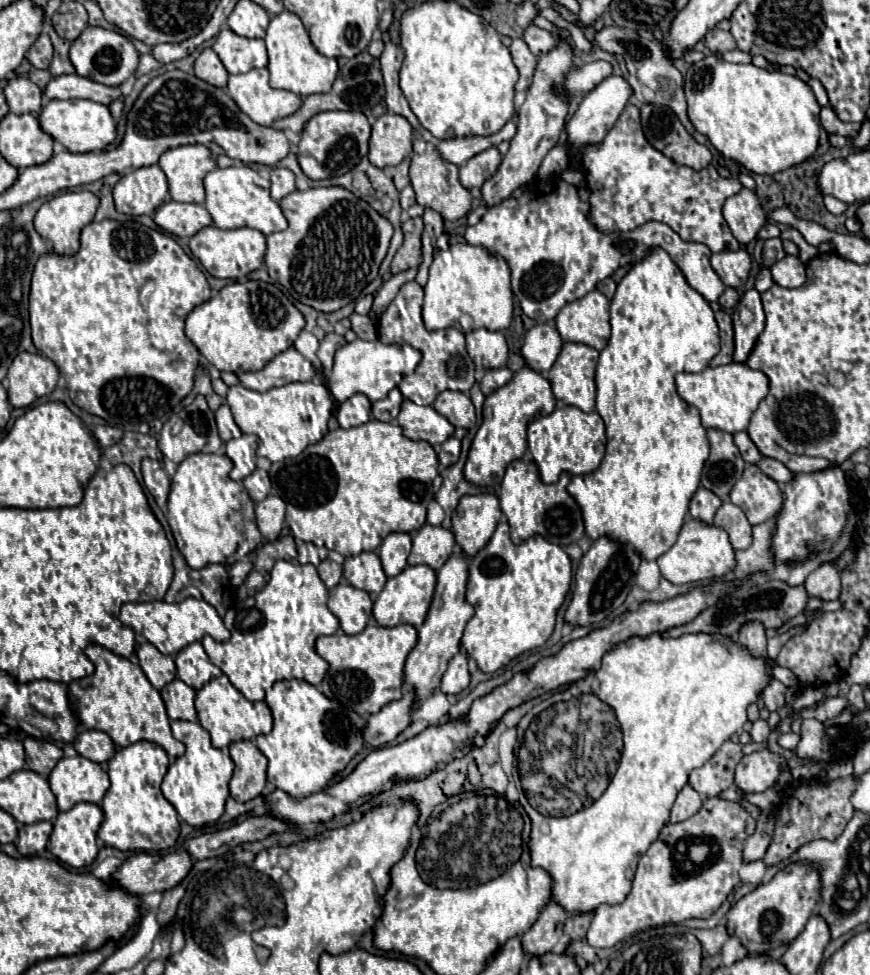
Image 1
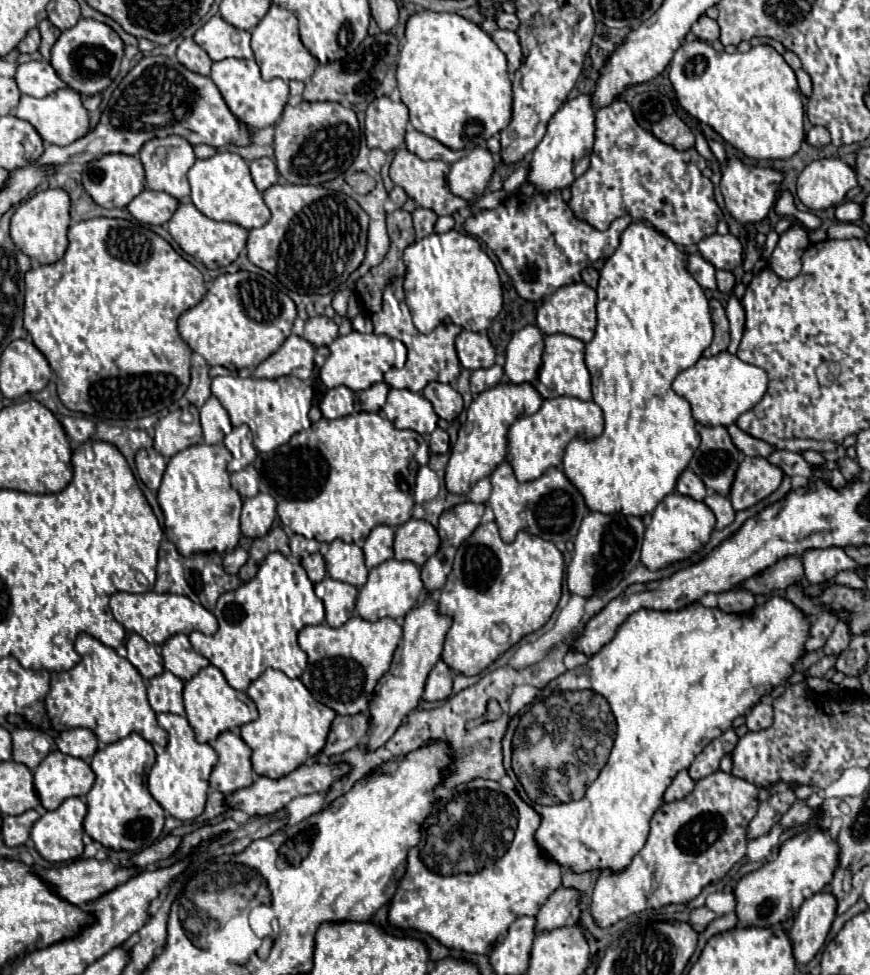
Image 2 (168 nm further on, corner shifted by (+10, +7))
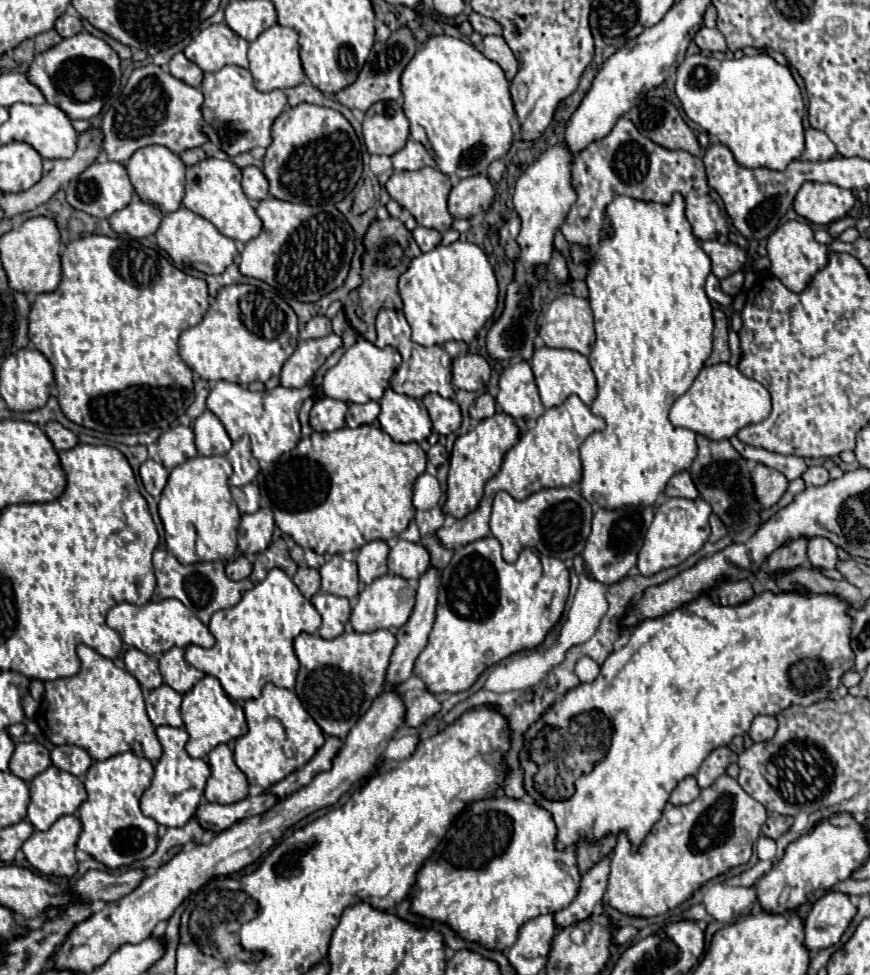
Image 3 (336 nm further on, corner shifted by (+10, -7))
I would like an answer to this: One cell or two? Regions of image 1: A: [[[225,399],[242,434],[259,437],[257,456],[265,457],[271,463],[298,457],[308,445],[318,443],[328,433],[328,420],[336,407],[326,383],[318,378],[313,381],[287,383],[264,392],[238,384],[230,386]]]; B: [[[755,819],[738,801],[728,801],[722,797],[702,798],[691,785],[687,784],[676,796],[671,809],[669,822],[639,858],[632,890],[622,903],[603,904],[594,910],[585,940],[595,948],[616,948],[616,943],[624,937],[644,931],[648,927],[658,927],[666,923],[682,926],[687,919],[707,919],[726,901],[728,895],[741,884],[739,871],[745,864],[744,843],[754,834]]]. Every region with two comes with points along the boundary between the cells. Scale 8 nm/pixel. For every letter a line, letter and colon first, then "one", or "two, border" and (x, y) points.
A: one
B: two, border (703, 798), (694, 814), (684, 820), (668, 822)

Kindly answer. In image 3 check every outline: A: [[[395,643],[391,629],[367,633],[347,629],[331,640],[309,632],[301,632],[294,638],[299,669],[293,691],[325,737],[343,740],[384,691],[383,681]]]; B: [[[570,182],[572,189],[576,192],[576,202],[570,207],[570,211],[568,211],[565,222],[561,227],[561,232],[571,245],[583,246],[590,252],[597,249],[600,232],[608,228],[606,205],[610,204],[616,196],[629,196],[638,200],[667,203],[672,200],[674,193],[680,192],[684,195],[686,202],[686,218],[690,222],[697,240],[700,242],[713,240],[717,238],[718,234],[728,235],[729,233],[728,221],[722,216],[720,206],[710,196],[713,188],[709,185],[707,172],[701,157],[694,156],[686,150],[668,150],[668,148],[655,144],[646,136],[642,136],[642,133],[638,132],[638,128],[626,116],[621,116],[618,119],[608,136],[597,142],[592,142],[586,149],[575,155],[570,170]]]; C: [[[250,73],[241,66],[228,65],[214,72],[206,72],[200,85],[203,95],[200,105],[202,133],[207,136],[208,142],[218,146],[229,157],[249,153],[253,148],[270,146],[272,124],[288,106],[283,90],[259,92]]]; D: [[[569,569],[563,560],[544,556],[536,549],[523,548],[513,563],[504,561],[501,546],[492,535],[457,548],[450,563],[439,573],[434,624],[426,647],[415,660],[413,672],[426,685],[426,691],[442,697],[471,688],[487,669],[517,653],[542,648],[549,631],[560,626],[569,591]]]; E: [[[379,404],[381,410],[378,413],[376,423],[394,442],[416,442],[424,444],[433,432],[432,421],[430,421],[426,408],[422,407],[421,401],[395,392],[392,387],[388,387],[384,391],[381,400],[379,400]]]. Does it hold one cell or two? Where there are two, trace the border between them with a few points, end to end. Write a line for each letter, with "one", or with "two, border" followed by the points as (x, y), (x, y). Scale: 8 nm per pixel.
A: one
B: one
C: one
D: one
E: one

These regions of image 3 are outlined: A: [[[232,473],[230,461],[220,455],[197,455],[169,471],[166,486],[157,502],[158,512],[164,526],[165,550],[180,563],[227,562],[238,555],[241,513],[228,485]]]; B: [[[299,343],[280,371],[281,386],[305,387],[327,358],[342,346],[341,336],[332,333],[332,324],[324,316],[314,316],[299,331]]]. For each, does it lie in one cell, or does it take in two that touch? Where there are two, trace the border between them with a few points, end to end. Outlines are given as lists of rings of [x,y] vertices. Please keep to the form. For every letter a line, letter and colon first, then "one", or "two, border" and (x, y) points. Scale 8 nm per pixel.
A: one
B: two, border (331, 333), (321, 337), (300, 340)

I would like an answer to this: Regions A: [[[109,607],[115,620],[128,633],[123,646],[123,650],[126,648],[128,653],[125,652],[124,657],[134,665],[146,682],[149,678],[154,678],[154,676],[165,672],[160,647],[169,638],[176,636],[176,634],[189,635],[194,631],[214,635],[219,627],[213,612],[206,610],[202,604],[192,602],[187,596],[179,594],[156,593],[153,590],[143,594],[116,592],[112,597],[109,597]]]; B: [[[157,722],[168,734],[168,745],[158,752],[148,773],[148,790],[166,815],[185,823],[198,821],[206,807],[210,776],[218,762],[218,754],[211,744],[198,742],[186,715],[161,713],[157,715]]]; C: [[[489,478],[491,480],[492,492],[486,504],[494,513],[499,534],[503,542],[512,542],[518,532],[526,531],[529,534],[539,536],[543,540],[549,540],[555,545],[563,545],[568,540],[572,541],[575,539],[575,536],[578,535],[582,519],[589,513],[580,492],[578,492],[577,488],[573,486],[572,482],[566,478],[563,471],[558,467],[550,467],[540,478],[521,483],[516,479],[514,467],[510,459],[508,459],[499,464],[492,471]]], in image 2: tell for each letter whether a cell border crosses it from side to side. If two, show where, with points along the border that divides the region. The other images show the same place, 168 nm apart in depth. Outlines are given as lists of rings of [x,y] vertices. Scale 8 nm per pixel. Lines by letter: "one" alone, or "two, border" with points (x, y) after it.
A: two, border (128, 634), (136, 632), (159, 648)
B: one
C: one

